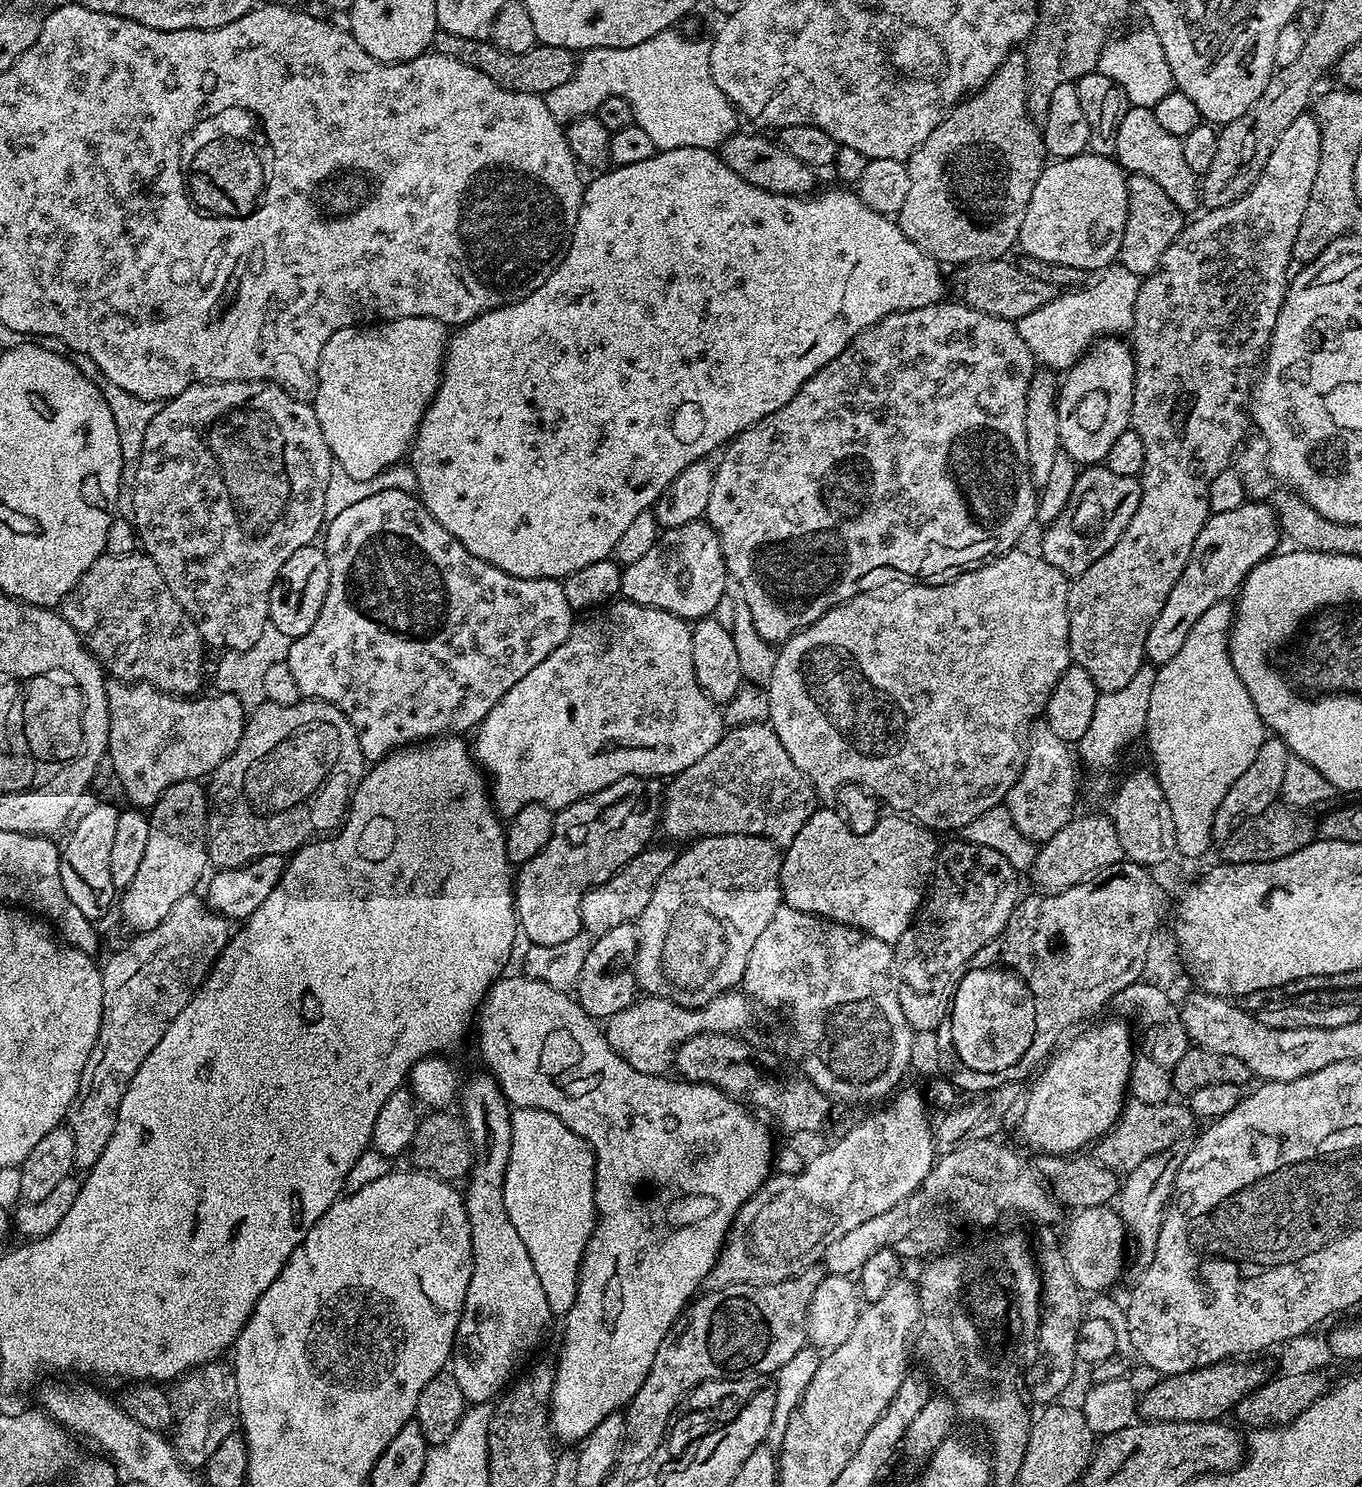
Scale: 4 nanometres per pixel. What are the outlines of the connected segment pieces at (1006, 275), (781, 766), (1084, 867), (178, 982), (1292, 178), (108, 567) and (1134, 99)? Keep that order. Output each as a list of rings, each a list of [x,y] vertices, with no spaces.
[[[1001,258],[998,260],[977,260],[971,264],[959,265],[955,269],[955,299],[959,303],[976,308],[979,312],[990,314],[994,318],[1002,318],[1003,320],[1015,322],[1026,318],[1026,314],[1038,310],[1038,306],[1046,306],[1046,302],[1050,302],[1058,295],[1057,288],[1050,286],[1050,282],[1042,282],[1039,278],[1030,278],[1030,274],[1026,274],[1019,263],[1011,264],[1010,261],[1011,259]]]
[[[771,723],[742,724],[729,727],[710,754],[667,781],[662,792],[662,832],[683,842],[695,842],[701,836],[746,834],[787,846],[815,814],[816,799],[816,789],[790,762]]]
[[[1111,815],[1079,816],[1071,819],[1049,840],[1039,845],[1030,872],[1036,875],[1037,882],[1044,887],[1041,889],[1049,893],[1061,892],[1078,882],[1095,877],[1106,866],[1121,863],[1120,843]]]
[[[193,894],[177,902],[174,910],[158,922],[158,926],[149,932],[133,935],[132,941],[125,948],[120,948],[105,964],[102,964],[102,1022],[98,1030],[98,1038],[94,1042],[94,1050],[90,1050],[90,1058],[86,1058],[86,1070],[82,1070],[82,1082],[78,1086],[78,1094],[70,1106],[66,1117],[66,1127],[74,1136],[75,1167],[81,1170],[93,1168],[102,1158],[102,1150],[106,1150],[106,1142],[110,1142],[110,1134],[116,1132],[118,1122],[118,1106],[122,1106],[122,1098],[130,1086],[130,1078],[138,1074],[138,1066],[150,1058],[150,1050],[158,1046],[162,1034],[170,1027],[170,1022],[182,1014],[182,1010],[190,1002],[192,993],[199,988],[212,964],[220,956],[220,951],[228,945],[230,922],[206,907],[203,899]]]
[[[1311,111],[1303,112],[1298,118],[1294,118],[1294,122],[1290,122],[1290,126],[1286,126],[1286,130],[1282,130],[1282,138],[1278,138],[1274,150],[1270,150],[1270,158],[1266,158],[1266,166],[1256,185],[1230,206],[1201,211],[1195,217],[1197,220],[1193,224],[1192,221],[1185,223],[1178,238],[1174,238],[1174,242],[1168,247],[1166,254],[1162,254],[1162,262],[1156,271],[1143,277],[1140,281],[1130,329],[1130,337],[1132,336],[1130,347],[1136,362],[1136,385],[1132,399],[1130,428],[1131,431],[1138,434],[1138,438],[1142,438],[1142,446],[1146,446],[1146,458],[1138,477],[1142,498],[1138,502],[1138,510],[1134,510],[1134,518],[1130,518],[1130,526],[1126,526],[1122,538],[1118,538],[1118,542],[1114,542],[1114,546],[1110,546],[1110,550],[1106,550],[1106,554],[1102,554],[1102,558],[1098,558],[1098,562],[1094,562],[1094,566],[1090,566],[1090,570],[1075,577],[1068,590],[1068,645],[1072,651],[1071,663],[1082,666],[1082,670],[1086,670],[1086,674],[1090,674],[1090,678],[1094,678],[1097,693],[1121,690],[1122,686],[1127,686],[1134,678],[1134,674],[1138,673],[1139,668],[1146,663],[1144,647],[1146,646],[1146,638],[1150,634],[1150,626],[1154,626],[1166,598],[1170,598],[1170,590],[1174,590],[1174,582],[1178,582],[1182,570],[1186,570],[1190,550],[1194,550],[1194,542],[1204,528],[1204,523],[1208,521],[1210,515],[1208,487],[1210,482],[1214,482],[1214,478],[1218,478],[1218,474],[1222,474],[1222,470],[1233,463],[1236,449],[1244,443],[1249,435],[1250,412],[1248,407],[1254,387],[1254,377],[1268,351],[1268,343],[1272,337],[1274,326],[1278,322],[1284,293],[1288,291],[1290,283],[1288,267],[1293,267],[1294,264],[1292,259],[1294,242],[1298,238],[1298,230],[1304,225],[1306,202],[1310,198],[1310,190],[1318,178],[1321,150],[1320,123],[1316,121],[1316,117]]]
[[[135,551],[129,556],[105,554],[98,557],[90,570],[86,570],[86,574],[82,574],[82,578],[78,578],[78,582],[64,595],[58,611],[66,622],[70,622],[85,648],[99,660],[100,667],[111,677],[125,682],[148,684],[160,692],[181,698],[195,697],[201,691],[199,688],[204,680],[206,645],[178,598],[170,594],[166,578],[162,578],[158,566],[148,555]]]
[[[1143,27],[1136,28],[1125,36],[1117,35],[1109,39],[1098,58],[1096,71],[1106,74],[1106,78],[1114,78],[1114,82],[1126,90],[1126,98],[1131,107],[1155,109],[1156,104],[1174,90],[1172,71],[1170,62],[1166,62],[1162,42],[1158,42],[1158,34],[1151,27]]]

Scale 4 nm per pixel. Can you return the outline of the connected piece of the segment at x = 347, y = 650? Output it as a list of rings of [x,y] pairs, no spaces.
[[[382,490],[378,494],[370,494],[370,498],[366,498],[362,502],[357,502],[355,506],[350,506],[346,510],[342,510],[342,514],[338,514],[338,518],[327,521],[326,531],[322,536],[322,547],[328,559],[328,565],[330,566],[330,586],[326,590],[326,602],[322,602],[322,610],[318,614],[314,626],[310,626],[310,630],[306,630],[306,634],[297,636],[291,641],[286,662],[290,666],[290,674],[294,674],[294,679],[298,681],[298,690],[300,691],[301,697],[324,700],[327,704],[333,704],[335,708],[342,710],[342,714],[346,717],[348,723],[354,726],[354,730],[358,734],[360,749],[362,750],[365,761],[368,762],[382,760],[385,756],[389,756],[389,754],[395,752],[397,748],[412,746],[417,742],[427,742],[437,736],[445,734],[464,734],[467,733],[467,728],[472,730],[483,724],[486,714],[490,714],[490,710],[502,698],[502,694],[506,694],[506,690],[510,690],[510,686],[514,686],[514,682],[522,682],[522,678],[526,678],[526,674],[530,674],[530,670],[534,670],[534,666],[538,666],[538,662],[542,662],[542,658],[546,658],[554,650],[558,650],[558,646],[562,646],[562,642],[566,642],[566,638],[570,634],[574,623],[574,611],[569,602],[566,602],[564,585],[560,580],[527,580],[526,578],[511,576],[502,570],[498,570],[493,564],[486,563],[482,558],[470,554],[466,550],[466,546],[462,546],[462,542],[458,542],[454,539],[452,535],[424,509],[423,503],[411,492],[403,492],[402,490]]]

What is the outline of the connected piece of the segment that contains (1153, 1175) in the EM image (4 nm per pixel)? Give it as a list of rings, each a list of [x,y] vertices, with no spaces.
[[[1187,1143],[1172,1144],[1160,1153],[1146,1158],[1144,1162],[1139,1163],[1123,1177],[1118,1193],[1118,1213],[1121,1222],[1127,1229],[1131,1247],[1136,1247],[1137,1269],[1148,1268],[1154,1258],[1158,1246],[1158,1234],[1162,1230],[1164,1221],[1164,1209],[1168,1207],[1168,1201],[1172,1198],[1176,1175],[1188,1150]]]

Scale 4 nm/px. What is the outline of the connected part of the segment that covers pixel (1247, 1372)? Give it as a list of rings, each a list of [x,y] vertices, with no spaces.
[[[1231,1359],[1231,1360],[1225,1360],[1220,1361],[1218,1363],[1211,1364],[1208,1367],[1200,1367],[1196,1368],[1193,1371],[1186,1371],[1182,1374],[1178,1375],[1172,1375],[1172,1376],[1166,1376],[1161,1377],[1158,1381],[1155,1381],[1152,1385],[1152,1387],[1144,1392],[1137,1401],[1137,1415],[1146,1422],[1149,1423],[1156,1423],[1158,1421],[1208,1421],[1208,1420],[1215,1420],[1221,1419],[1223,1416],[1222,1414],[1228,1413],[1230,1411],[1233,1411],[1236,1407],[1236,1404],[1241,1401],[1242,1398],[1250,1395],[1253,1390],[1258,1389],[1270,1378],[1270,1372],[1268,1372],[1267,1368],[1262,1364],[1256,1364],[1254,1363],[1254,1360],[1237,1360],[1237,1359]]]

